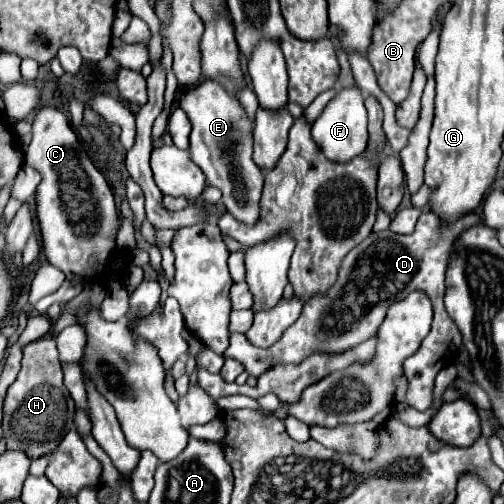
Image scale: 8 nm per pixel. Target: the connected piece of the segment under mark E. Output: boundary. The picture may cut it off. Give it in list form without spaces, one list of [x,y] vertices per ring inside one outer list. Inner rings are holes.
[[[201,82],[191,92],[181,92],[179,106],[185,108],[193,130],[189,154],[203,170],[207,182],[223,192],[223,204],[243,224],[255,224],[259,218],[259,198],[263,188],[263,174],[253,162],[253,124],[245,116],[243,106],[233,100],[219,84]]]

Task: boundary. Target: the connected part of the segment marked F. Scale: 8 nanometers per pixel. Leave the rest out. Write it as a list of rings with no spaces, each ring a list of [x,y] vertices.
[[[357,86],[341,88],[339,94],[325,106],[325,110],[319,114],[319,118],[311,126],[313,140],[317,146],[321,146],[321,152],[329,160],[345,162],[355,156],[359,156],[367,148],[367,110],[363,104],[363,94]]]

